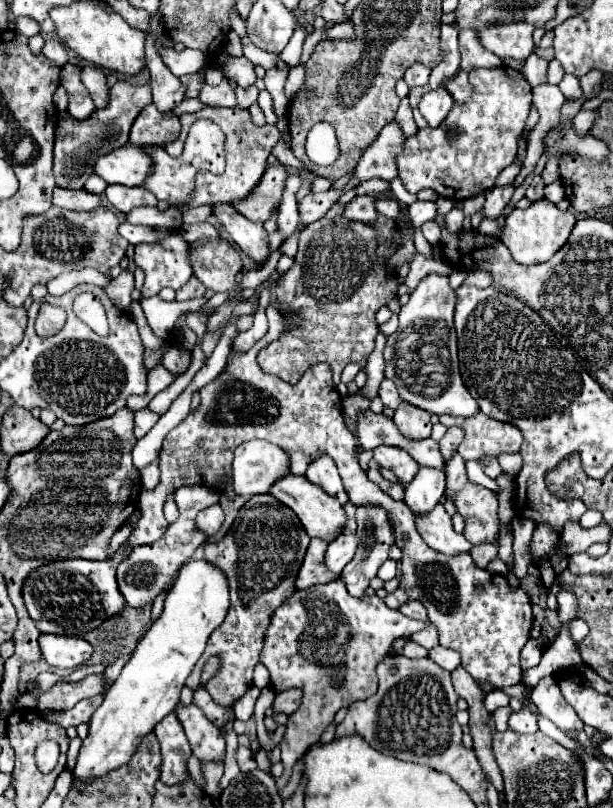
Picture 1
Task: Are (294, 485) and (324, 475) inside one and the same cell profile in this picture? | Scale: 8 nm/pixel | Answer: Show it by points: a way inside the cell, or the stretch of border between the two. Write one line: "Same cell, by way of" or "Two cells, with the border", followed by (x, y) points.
Two cells, with the border (305, 477), (307, 477), (309, 482), (320, 486), (330, 497), (337, 498), (344, 505)

